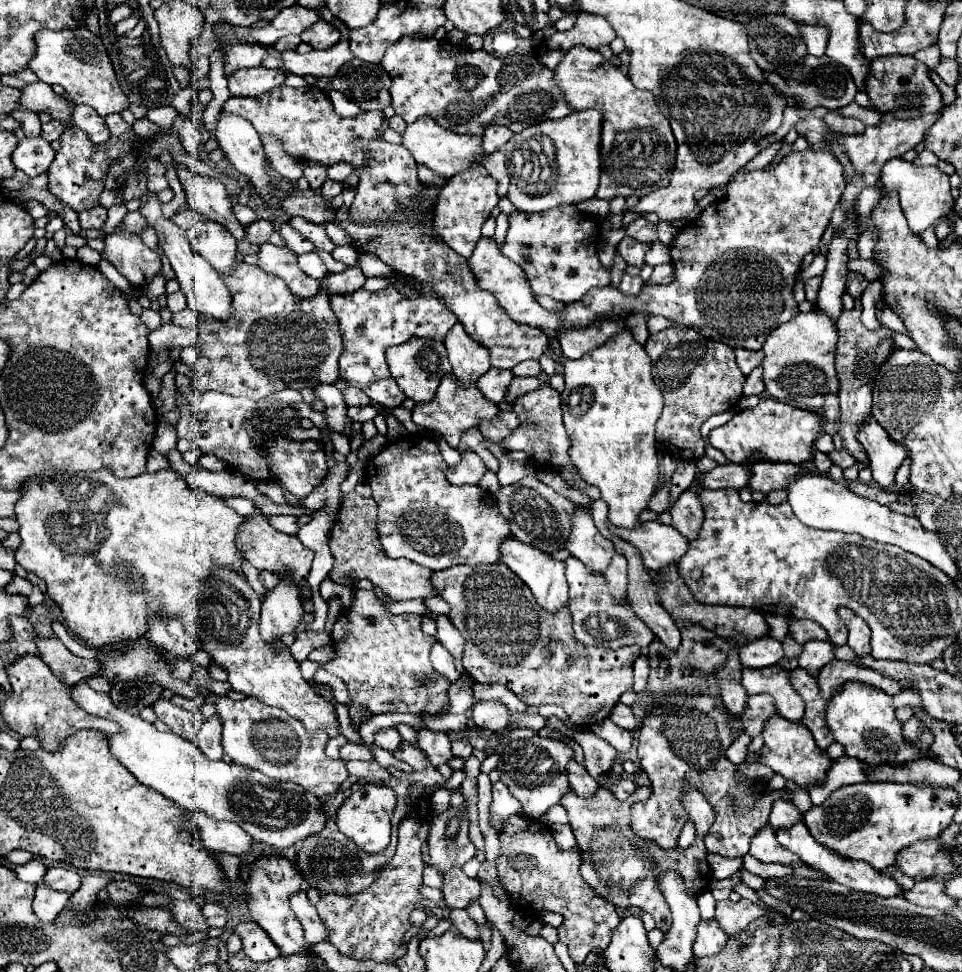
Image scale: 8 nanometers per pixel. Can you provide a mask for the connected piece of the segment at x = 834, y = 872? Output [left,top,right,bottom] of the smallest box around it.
[776,820,904,896]

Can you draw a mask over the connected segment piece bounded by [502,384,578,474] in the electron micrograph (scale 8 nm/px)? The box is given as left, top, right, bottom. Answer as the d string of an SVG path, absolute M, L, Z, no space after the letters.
M540 384L540 388L520 396L514 404L512 404L512 410L518 414L520 418L520 426L514 430L514 434L510 438L506 438L502 442L502 446L506 450L510 450L508 442L510 440L516 440L518 444L518 450L526 452L530 456L530 460L534 460L534 466L538 470L552 470L552 472L558 472L558 470L568 470L572 474L578 474L578 470L574 468L568 452L570 452L570 446L572 446L572 440L570 436L566 434L566 428L562 424L562 408L560 408L560 394L550 386L550 384Z

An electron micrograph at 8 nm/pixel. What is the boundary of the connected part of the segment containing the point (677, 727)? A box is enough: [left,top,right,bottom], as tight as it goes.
[630,694,790,856]

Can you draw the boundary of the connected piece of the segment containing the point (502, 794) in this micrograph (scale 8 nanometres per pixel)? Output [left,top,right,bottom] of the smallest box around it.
[490,782,520,830]

